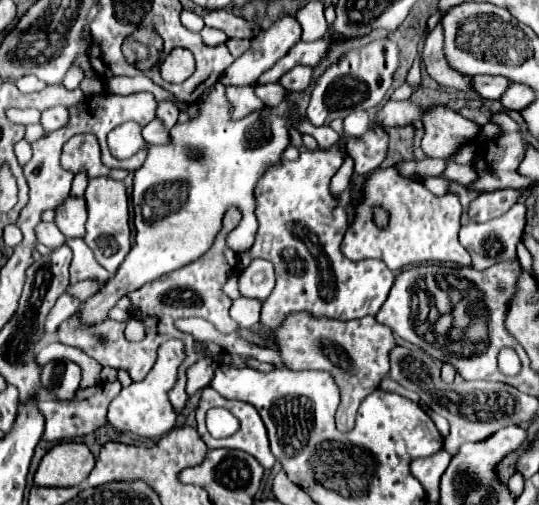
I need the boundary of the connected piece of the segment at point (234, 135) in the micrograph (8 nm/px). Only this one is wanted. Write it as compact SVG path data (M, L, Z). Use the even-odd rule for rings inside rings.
M221 82L207 88L197 106L199 114L195 118L171 128L171 144L167 146L147 144L141 136L141 128L133 122L117 126L107 136L109 150L117 158L147 150L147 160L139 170L135 170L133 224L137 234L133 248L125 256L115 276L107 280L99 292L81 302L77 310L81 324L95 326L105 322L119 298L199 260L213 246L215 236L221 230L223 216L231 206L241 210L243 218L229 234L228 246L236 253L245 252L253 246L257 232L255 186L261 176L281 160L281 154L291 142L287 118L279 116L271 106L265 106L263 110L255 110L241 120L231 120L231 104ZM189 148L199 150L201 158L187 158Z

